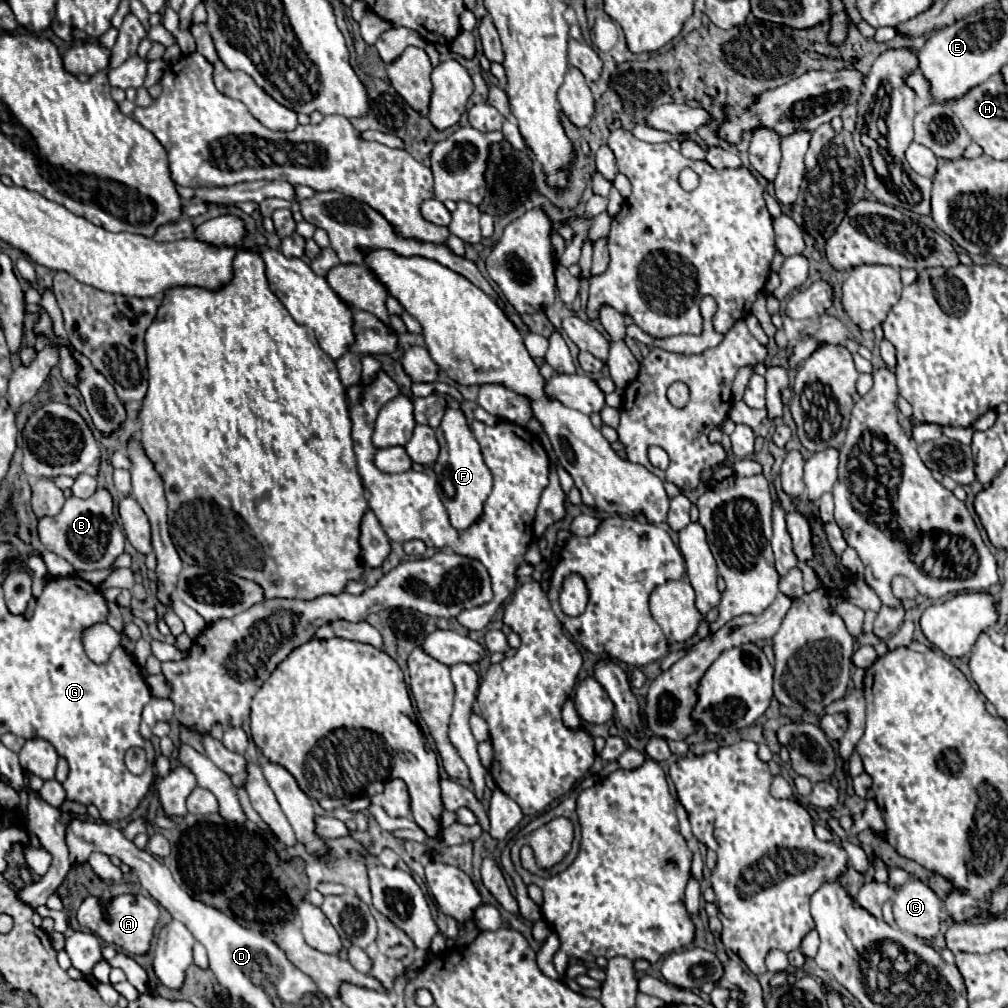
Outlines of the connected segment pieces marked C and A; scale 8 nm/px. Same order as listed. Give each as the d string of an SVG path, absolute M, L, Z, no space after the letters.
M920 880L904 884L894 894L894 920L910 936L932 940L940 932L942 902L932 888Z
M122 894L112 898L106 906L98 902L94 896L87 897L78 909L80 926L88 928L90 932L98 934L104 942L114 944L130 954L146 954L150 950L150 942L154 936L154 926L158 922L158 904L151 897L141 895Z

